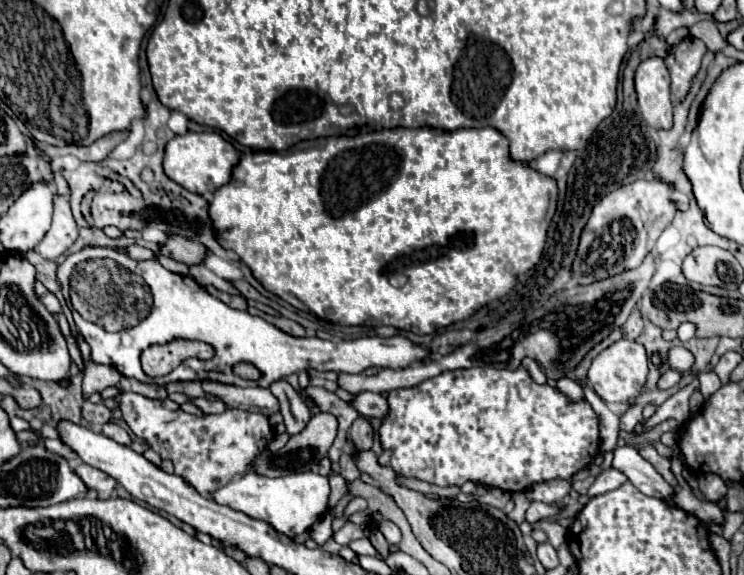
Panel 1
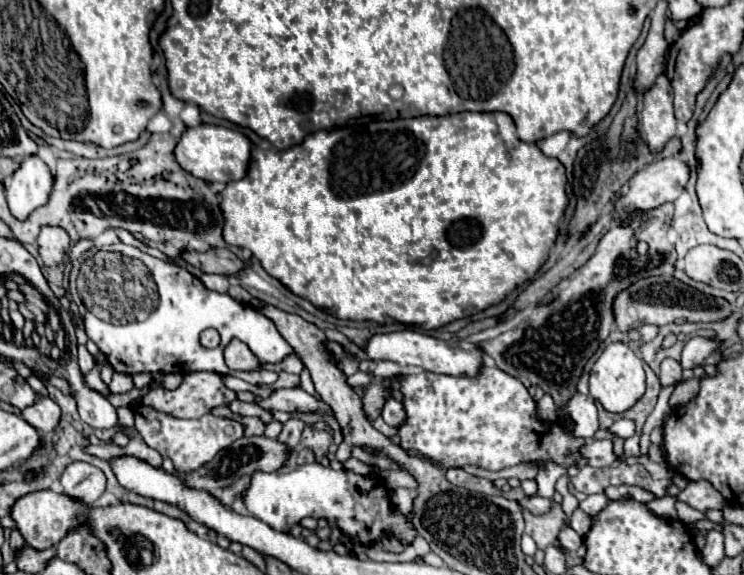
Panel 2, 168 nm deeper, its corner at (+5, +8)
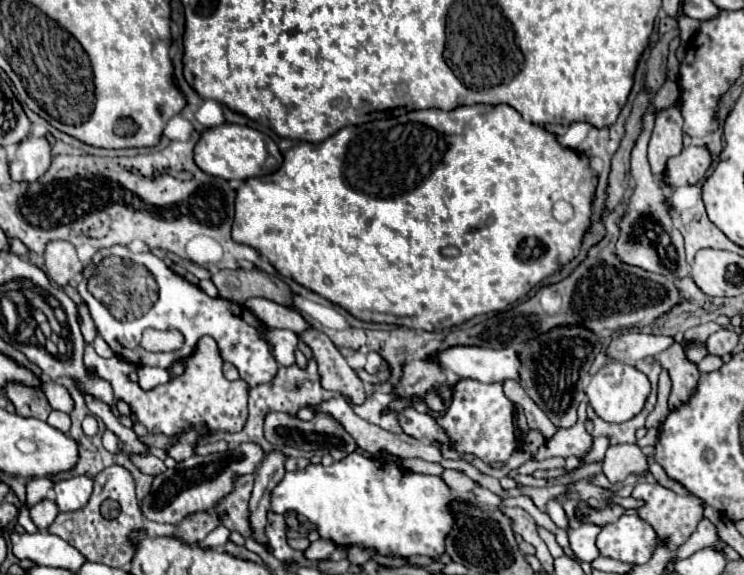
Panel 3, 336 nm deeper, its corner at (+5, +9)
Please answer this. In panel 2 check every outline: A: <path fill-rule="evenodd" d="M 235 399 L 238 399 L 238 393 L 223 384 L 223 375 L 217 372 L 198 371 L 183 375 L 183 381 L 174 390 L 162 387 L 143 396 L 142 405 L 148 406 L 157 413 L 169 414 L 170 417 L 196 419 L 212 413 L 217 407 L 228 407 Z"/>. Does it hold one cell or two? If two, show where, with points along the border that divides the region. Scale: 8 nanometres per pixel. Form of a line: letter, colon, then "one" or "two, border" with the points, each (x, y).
A: one

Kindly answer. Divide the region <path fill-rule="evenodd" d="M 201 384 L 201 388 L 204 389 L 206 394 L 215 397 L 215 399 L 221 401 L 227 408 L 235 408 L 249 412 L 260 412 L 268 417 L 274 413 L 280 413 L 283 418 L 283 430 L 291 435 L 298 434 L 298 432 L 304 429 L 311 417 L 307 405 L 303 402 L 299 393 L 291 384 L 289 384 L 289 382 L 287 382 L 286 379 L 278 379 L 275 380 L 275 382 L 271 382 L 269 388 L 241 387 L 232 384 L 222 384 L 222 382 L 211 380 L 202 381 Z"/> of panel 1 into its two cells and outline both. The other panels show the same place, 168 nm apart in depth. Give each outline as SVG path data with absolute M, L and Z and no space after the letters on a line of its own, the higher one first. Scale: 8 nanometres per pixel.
M286 379L271 382L269 390L278 400L279 413L283 418L283 430L291 435L298 434L306 427L311 417L307 405Z
M211 380L202 381L201 384L206 394L215 397L227 408L260 412L268 417L279 413L278 400L269 388L241 387Z

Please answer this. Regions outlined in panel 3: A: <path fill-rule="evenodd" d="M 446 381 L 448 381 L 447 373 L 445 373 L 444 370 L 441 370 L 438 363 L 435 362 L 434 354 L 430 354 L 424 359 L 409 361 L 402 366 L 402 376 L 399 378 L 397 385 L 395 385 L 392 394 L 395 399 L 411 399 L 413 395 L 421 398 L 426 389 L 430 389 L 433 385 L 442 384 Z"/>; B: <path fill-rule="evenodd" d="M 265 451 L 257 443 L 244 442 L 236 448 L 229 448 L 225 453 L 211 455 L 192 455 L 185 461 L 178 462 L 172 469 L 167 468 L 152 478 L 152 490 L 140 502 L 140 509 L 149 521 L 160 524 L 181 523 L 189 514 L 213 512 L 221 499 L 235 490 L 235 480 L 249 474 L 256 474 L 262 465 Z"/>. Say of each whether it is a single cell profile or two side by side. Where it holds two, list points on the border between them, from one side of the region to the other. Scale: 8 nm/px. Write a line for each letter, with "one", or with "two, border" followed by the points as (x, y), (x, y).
A: one
B: one

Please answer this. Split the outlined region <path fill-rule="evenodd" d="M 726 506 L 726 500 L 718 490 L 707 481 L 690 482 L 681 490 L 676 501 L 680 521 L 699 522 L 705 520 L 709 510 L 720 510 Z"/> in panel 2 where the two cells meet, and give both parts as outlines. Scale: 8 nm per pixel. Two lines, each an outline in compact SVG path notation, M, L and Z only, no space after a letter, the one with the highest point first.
M689 481L687 488L678 494L678 501L686 502L686 505L701 513L708 513L709 510L722 511L726 506L725 498L707 481Z
M676 501L677 514L679 515L680 521L684 522L699 522L699 520L705 520L705 513L698 512L686 505L686 502Z

